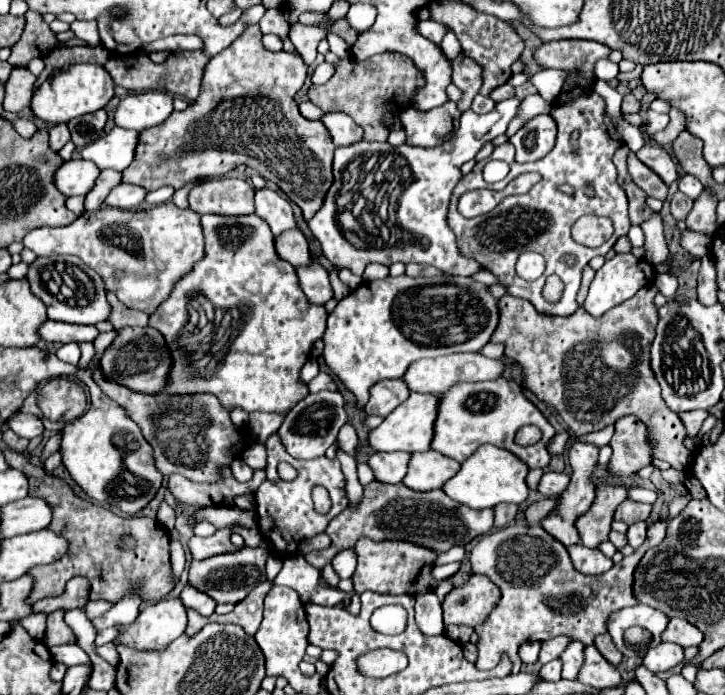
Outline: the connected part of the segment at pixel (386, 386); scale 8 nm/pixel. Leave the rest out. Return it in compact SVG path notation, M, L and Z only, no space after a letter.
M380 380L370 388L370 400L364 406L366 414L386 418L398 404L402 404L410 396L404 380Z

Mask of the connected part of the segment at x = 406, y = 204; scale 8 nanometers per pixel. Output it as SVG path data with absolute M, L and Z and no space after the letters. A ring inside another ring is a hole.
M508 98L496 104L490 114L476 114L466 110L460 120L460 128L454 134L454 140L438 146L438 148L414 148L402 144L400 148L390 146L388 142L354 142L348 146L340 146L334 152L332 174L334 182L324 198L322 208L308 220L308 228L316 236L322 246L322 254L336 266L346 266L354 274L362 274L366 264L394 264L394 262L418 262L440 268L446 274L454 276L472 276L482 270L482 266L474 260L466 260L460 256L454 234L446 224L448 202L454 184L462 178L460 166L476 156L476 152L496 136L504 134L510 120L518 110L520 100ZM372 186L380 186L380 192L372 192ZM376 194L380 194L382 204L382 234L380 226L374 218ZM348 200L346 206L338 202ZM356 200L364 200L364 212L356 218L356 230L346 230L340 216L344 212L352 212ZM364 214L370 218L366 224Z

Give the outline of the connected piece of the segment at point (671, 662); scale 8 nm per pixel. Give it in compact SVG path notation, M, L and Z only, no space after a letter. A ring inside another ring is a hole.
M662 642L662 644L658 644L646 652L644 666L650 672L664 672L682 660L684 660L684 654L682 654L682 648L678 644Z

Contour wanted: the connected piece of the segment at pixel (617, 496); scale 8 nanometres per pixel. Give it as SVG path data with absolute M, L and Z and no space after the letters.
M598 484L596 498L586 514L582 514L576 522L576 528L580 532L580 540L588 548L596 548L600 542L608 540L610 524L614 510L620 502L626 500L628 488L624 486L606 486Z

